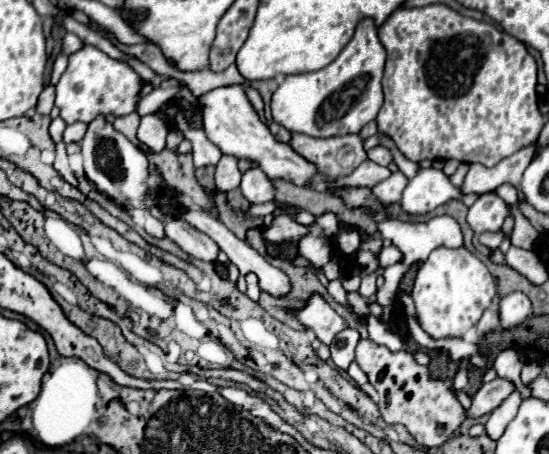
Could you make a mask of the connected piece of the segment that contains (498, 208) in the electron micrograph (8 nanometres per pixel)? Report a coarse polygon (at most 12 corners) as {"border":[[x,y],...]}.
{"border":[[496,193],[476,199],[466,221],[476,235],[500,231],[506,203]]}

